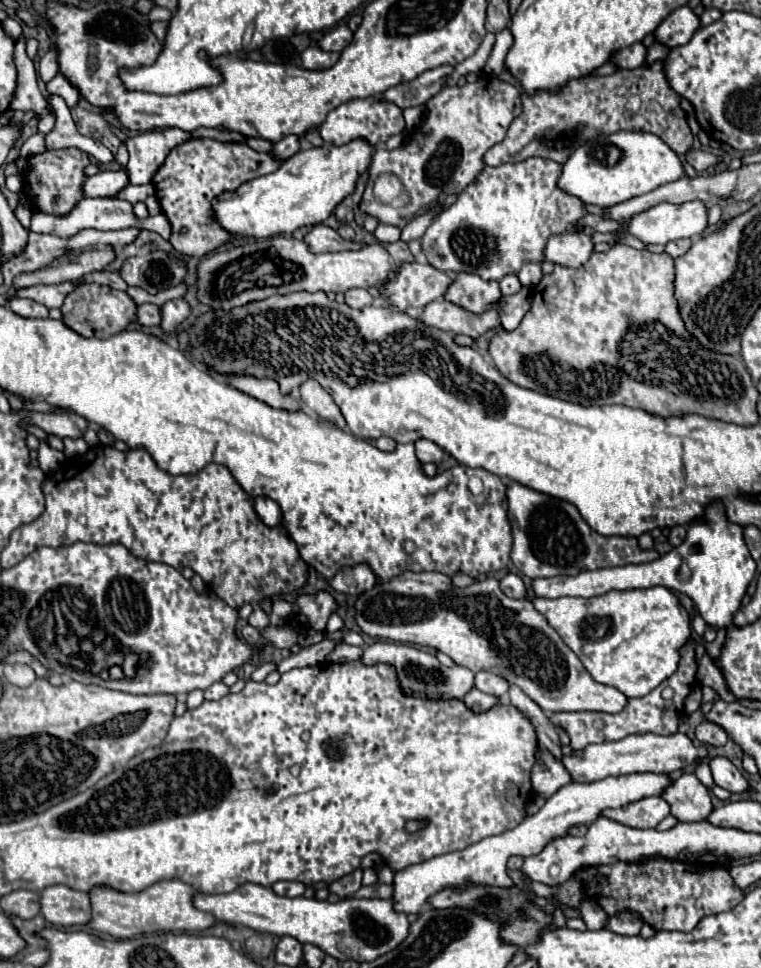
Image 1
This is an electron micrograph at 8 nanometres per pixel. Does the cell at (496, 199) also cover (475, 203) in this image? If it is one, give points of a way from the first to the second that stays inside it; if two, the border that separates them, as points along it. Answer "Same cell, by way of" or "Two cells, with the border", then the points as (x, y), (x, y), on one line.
Same cell, by way of (485, 201)

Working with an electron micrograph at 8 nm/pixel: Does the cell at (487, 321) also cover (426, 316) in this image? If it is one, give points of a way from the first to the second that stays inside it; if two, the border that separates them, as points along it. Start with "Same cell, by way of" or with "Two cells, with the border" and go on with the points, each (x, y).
Same cell, by way of (443, 324)

